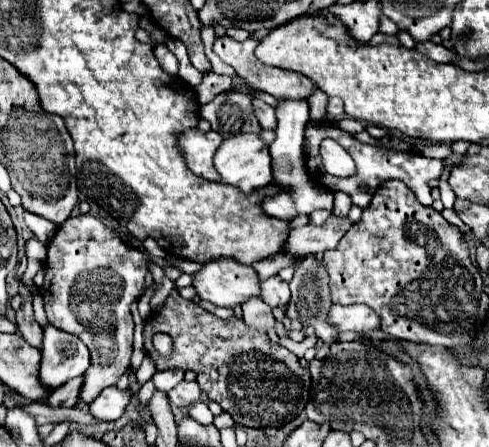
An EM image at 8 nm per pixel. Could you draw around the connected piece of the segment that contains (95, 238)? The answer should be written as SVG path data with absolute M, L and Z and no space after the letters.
M90 214L68 218L68 224L58 228L56 236L48 246L46 282L40 288L40 294L44 298L44 310L48 314L50 324L56 324L56 328L76 334L90 350L90 368L84 374L84 388L80 394L80 400L84 402L92 402L104 388L116 384L116 380L130 366L132 332L134 332L130 304L144 290L144 278L148 274L146 262L148 254L140 252L138 248L128 248L126 242L122 242L122 238L116 232L106 228L100 222L100 218L94 218Z

